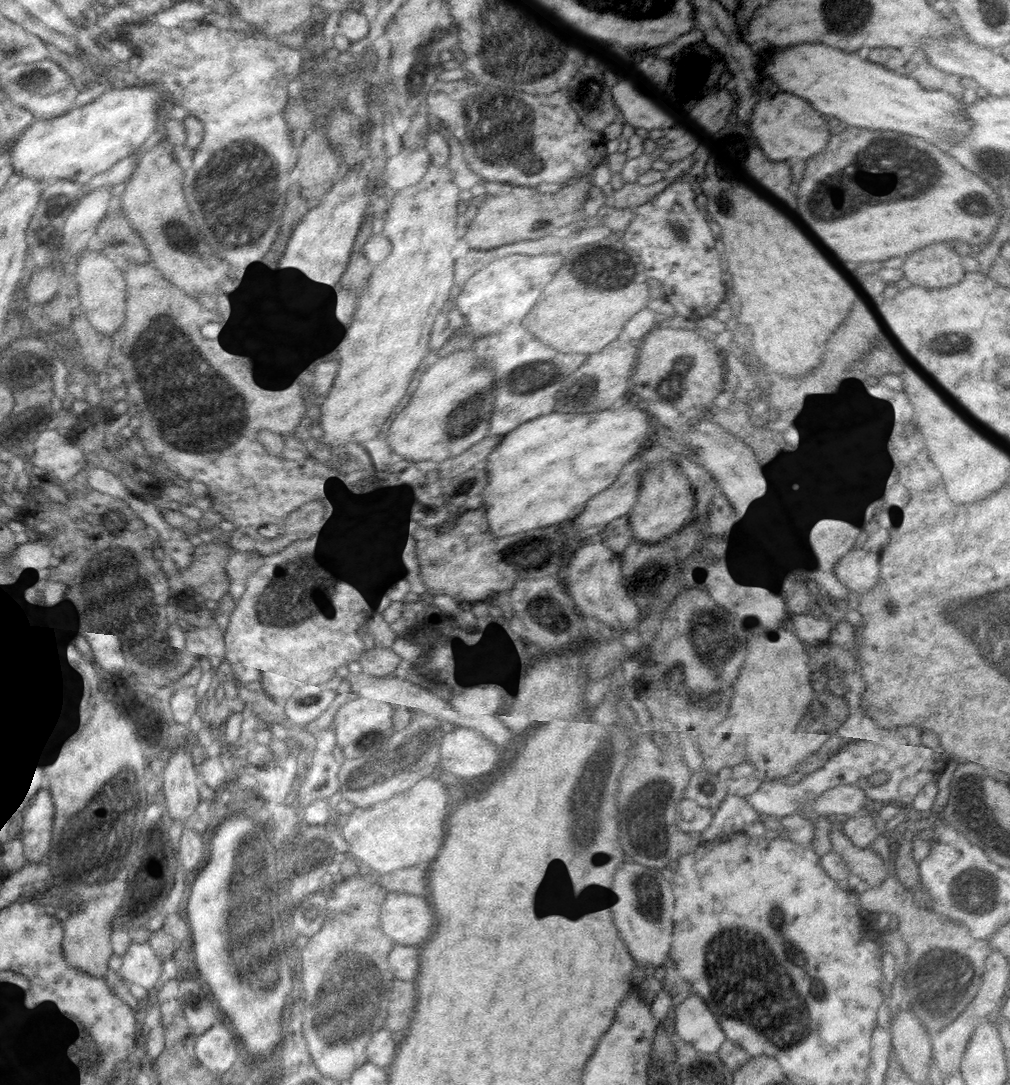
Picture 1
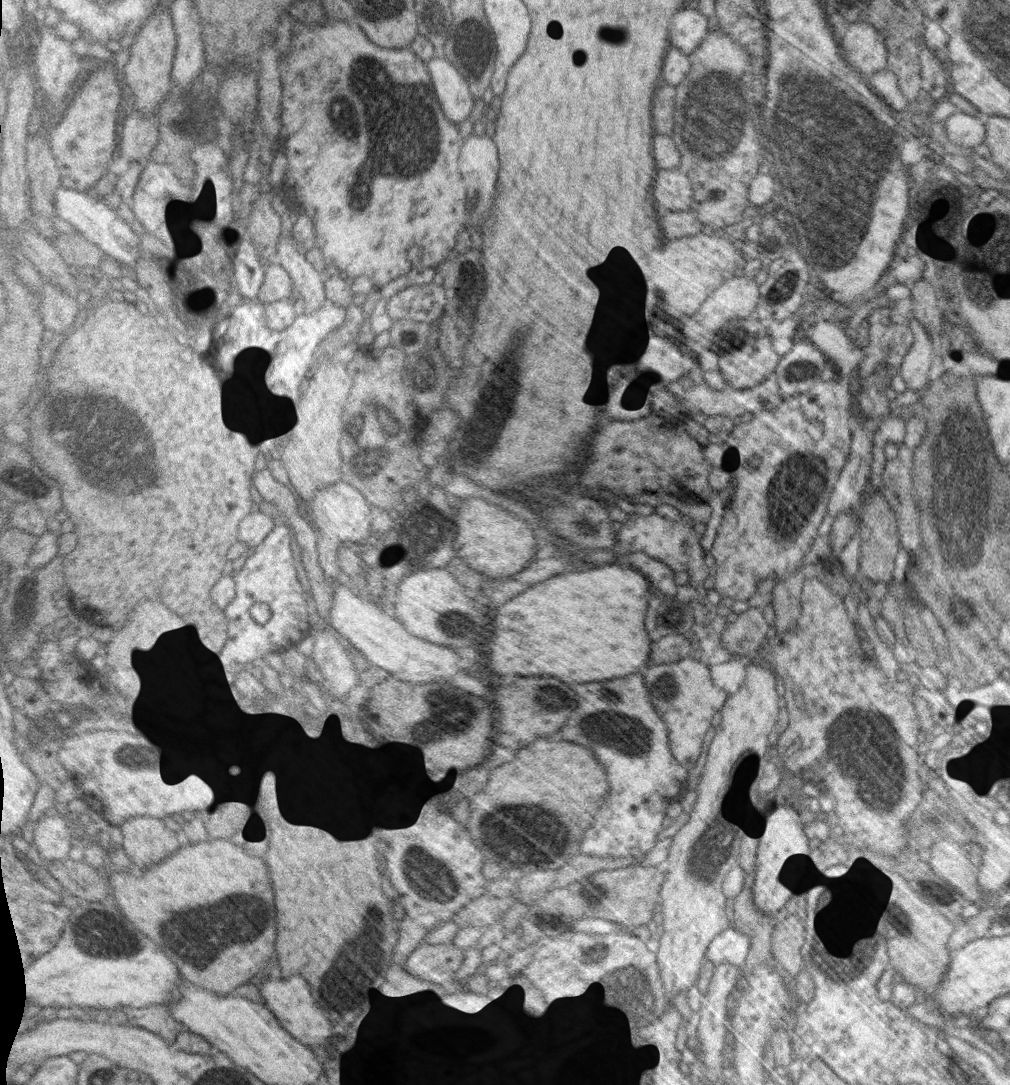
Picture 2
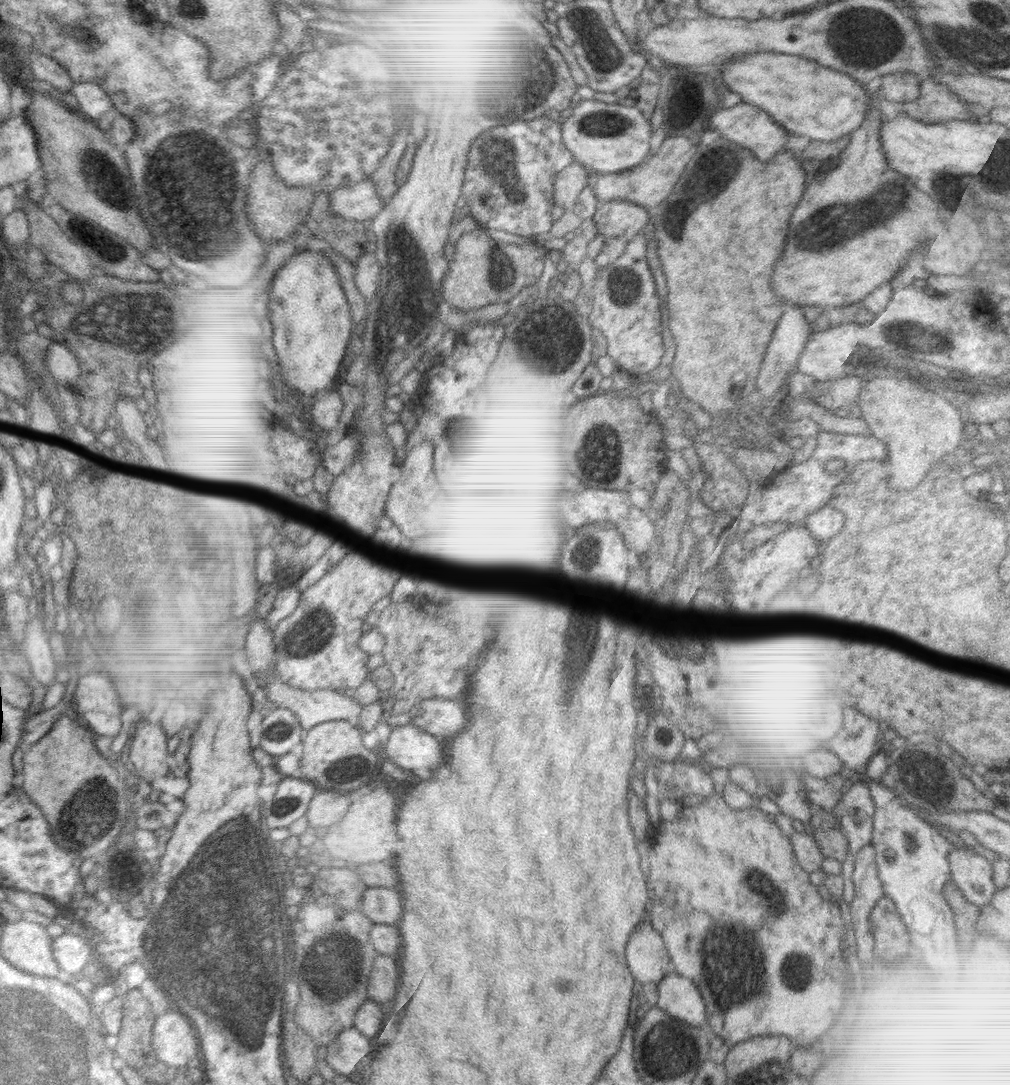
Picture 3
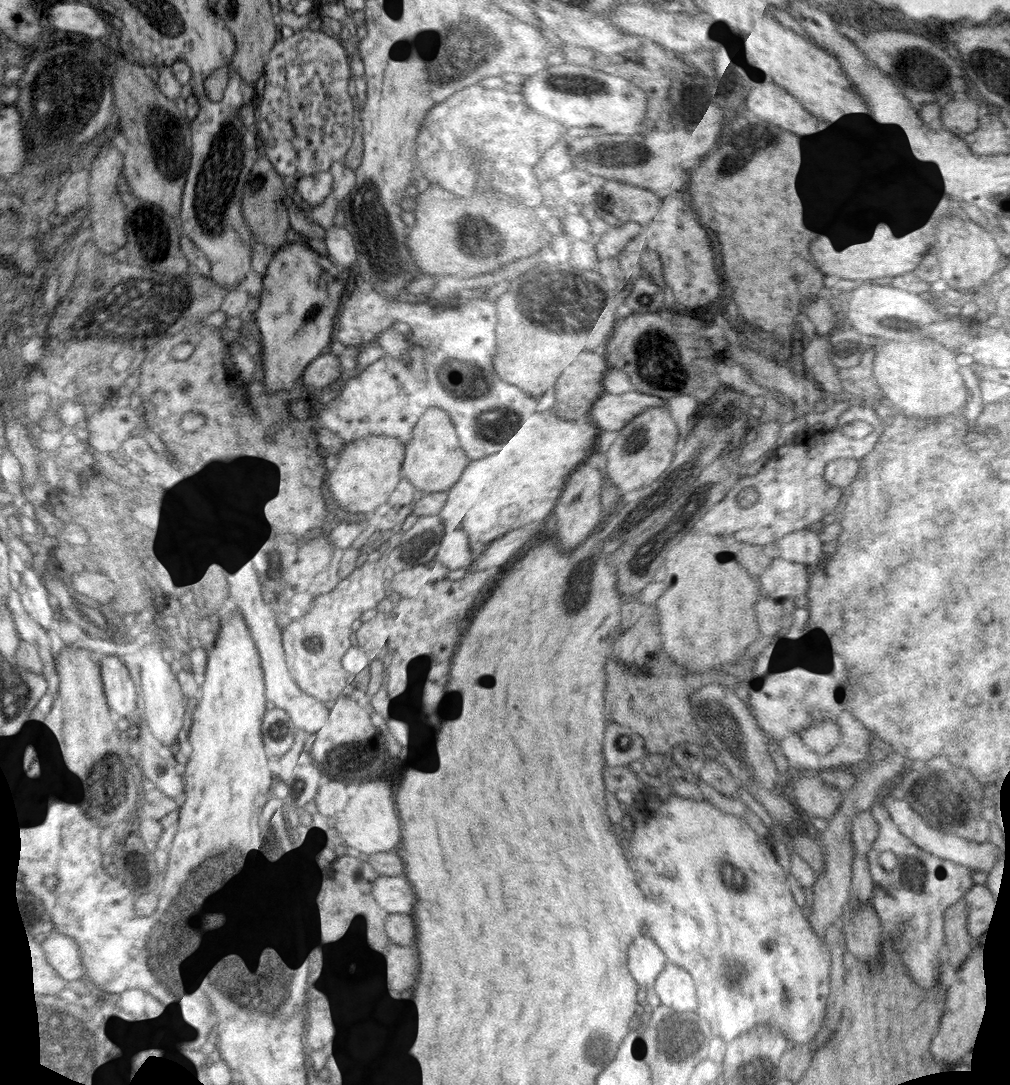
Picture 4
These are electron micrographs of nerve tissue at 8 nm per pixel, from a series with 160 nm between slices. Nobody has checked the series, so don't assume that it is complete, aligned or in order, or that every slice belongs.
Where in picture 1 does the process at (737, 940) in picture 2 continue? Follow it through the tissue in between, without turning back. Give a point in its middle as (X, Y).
(407, 168)

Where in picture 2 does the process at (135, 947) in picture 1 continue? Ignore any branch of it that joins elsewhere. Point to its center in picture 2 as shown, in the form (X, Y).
(965, 130)

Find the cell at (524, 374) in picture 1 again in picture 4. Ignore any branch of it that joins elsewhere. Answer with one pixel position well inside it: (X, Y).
(451, 365)

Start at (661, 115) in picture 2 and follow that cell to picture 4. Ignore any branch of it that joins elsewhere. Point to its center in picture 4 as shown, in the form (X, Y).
(401, 968)

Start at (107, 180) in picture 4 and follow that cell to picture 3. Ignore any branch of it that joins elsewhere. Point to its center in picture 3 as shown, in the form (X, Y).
(45, 235)

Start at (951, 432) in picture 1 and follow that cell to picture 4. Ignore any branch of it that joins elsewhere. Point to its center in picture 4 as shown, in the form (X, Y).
(918, 373)

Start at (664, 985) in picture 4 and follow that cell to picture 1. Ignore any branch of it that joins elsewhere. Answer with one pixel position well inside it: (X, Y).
(695, 1021)

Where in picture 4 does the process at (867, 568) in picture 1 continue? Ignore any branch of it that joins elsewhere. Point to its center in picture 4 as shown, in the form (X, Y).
(801, 547)

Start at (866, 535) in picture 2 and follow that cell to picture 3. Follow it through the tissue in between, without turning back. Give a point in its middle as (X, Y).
(219, 602)

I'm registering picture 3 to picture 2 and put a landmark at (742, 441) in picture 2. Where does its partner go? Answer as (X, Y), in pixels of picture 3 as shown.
(357, 670)

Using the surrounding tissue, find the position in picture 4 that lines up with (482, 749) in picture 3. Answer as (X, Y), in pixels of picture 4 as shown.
(473, 728)

